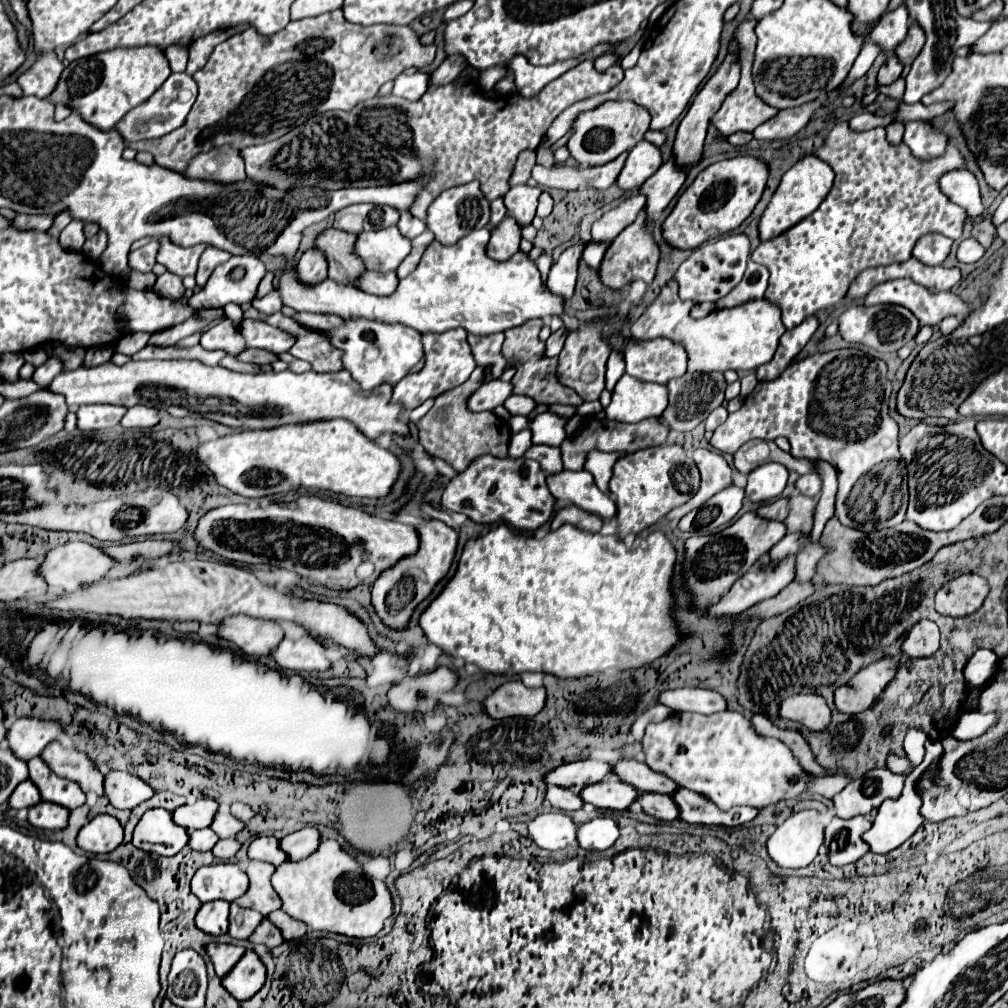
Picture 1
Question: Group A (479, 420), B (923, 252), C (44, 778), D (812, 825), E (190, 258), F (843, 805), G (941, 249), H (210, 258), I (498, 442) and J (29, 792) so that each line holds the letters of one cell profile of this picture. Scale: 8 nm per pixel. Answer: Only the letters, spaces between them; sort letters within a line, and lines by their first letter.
A I
B G
C
D
E
F
H
J

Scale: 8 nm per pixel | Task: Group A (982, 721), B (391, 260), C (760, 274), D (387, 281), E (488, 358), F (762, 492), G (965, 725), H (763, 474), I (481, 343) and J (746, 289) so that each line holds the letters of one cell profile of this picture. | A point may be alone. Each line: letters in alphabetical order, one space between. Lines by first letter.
A G
B
C J
D
E I
F H

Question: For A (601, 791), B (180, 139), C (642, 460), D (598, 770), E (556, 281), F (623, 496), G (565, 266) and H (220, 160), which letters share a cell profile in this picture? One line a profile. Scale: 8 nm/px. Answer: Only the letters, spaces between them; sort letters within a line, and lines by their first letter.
A
B
C F
D
E G
H

